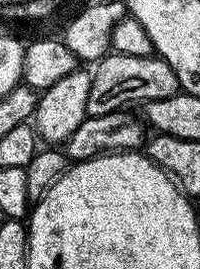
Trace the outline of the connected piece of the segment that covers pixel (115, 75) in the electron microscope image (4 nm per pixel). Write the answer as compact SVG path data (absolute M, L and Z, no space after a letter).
M111 51L94 66L91 73L87 115L88 117L109 115L127 107L123 105L138 106L144 101L165 99L178 92L180 92L179 80L173 67L169 67L169 63L162 61L158 55L138 57Z

